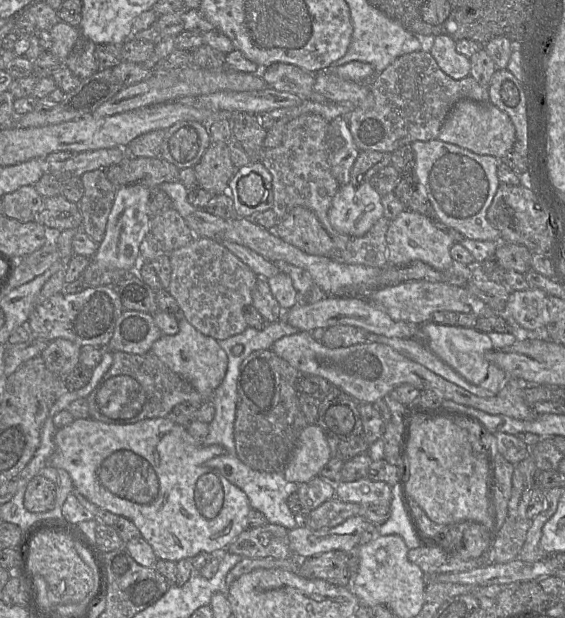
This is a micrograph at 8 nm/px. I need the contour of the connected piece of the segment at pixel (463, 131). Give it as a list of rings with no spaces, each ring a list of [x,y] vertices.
[[[470,99],[459,100],[448,113],[438,139],[458,145],[478,155],[490,155],[501,160],[513,150],[516,130],[510,117],[491,102],[476,102]]]

